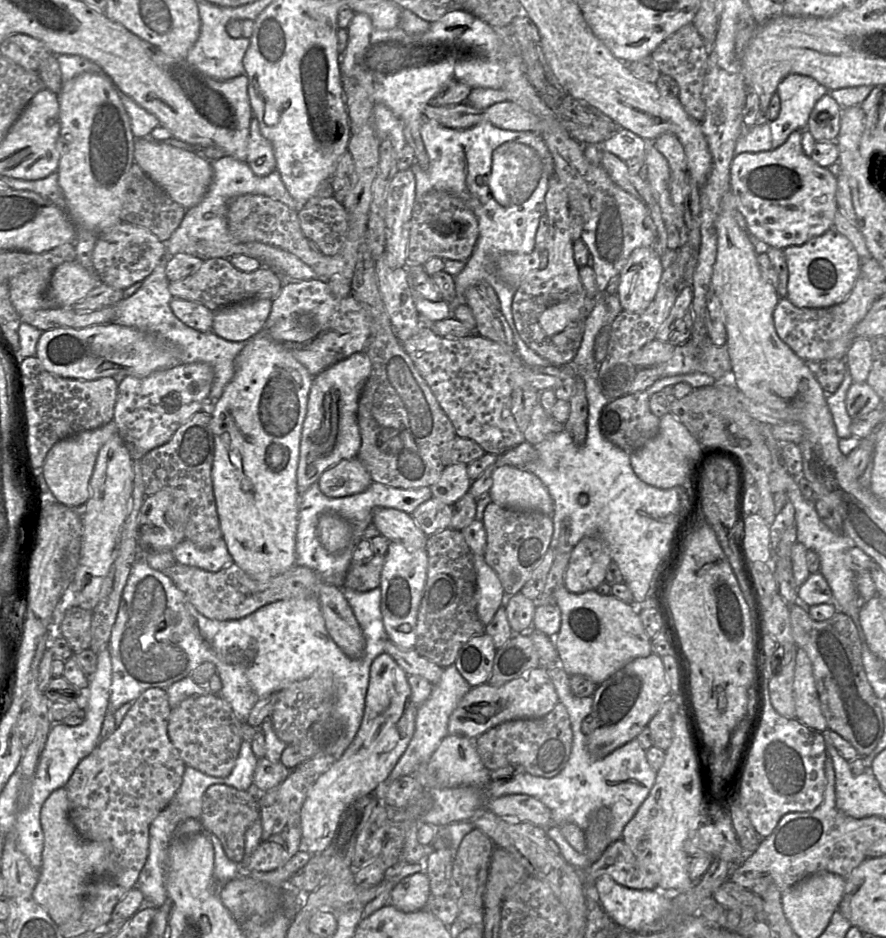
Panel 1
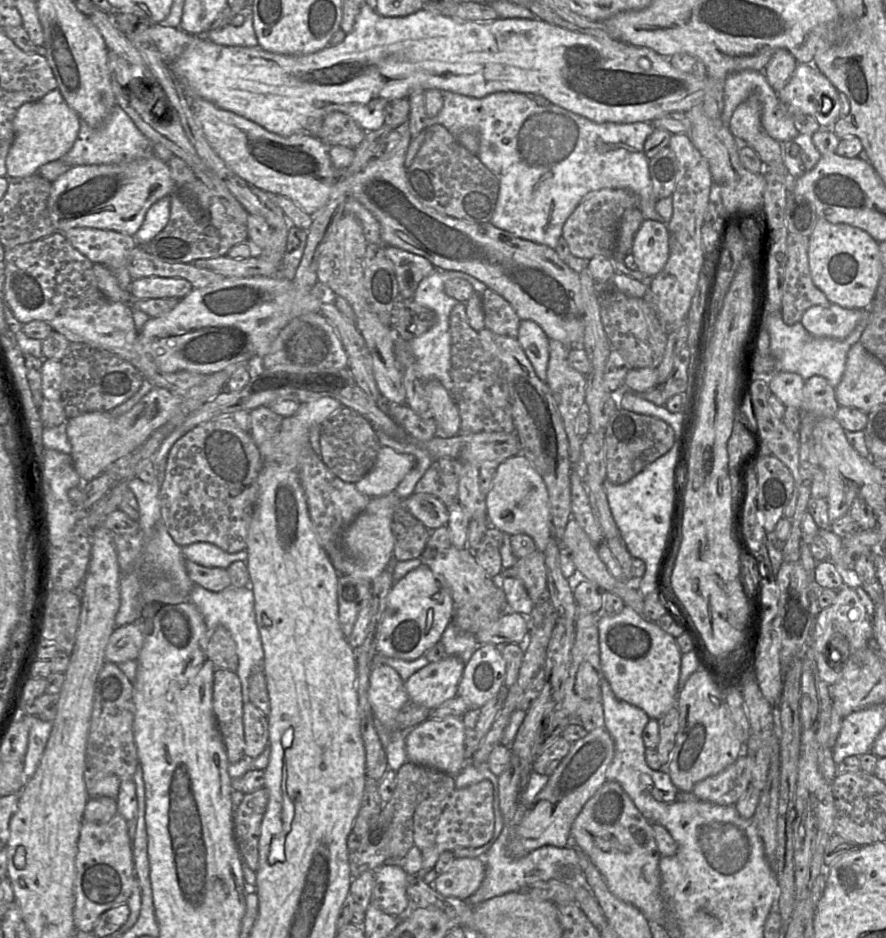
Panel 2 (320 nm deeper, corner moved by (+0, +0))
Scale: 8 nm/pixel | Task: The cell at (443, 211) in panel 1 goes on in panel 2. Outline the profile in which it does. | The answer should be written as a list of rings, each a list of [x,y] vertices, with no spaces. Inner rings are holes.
[[[435,124],[426,128],[425,139],[406,169],[406,178],[413,195],[437,212],[473,223],[491,221],[500,189],[499,179],[445,127]]]

